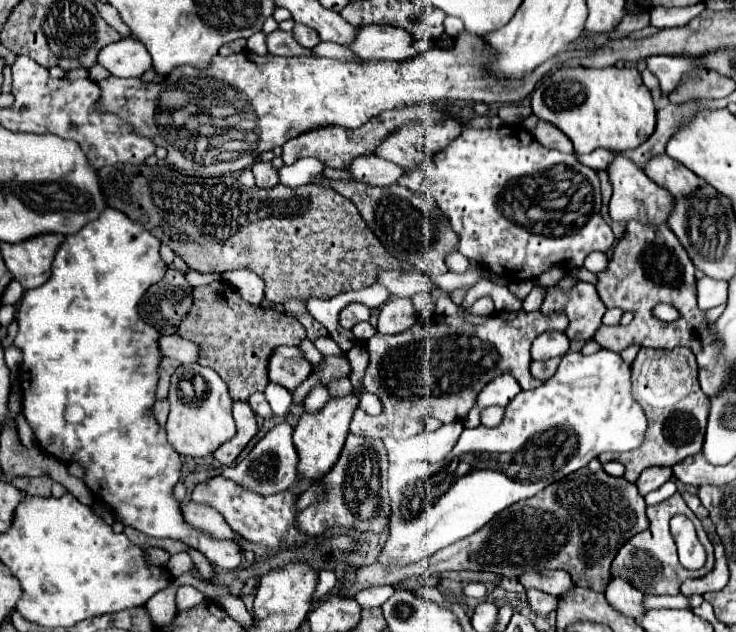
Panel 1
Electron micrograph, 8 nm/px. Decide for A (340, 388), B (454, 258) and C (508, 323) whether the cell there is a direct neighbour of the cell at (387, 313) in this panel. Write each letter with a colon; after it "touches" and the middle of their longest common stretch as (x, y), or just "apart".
A: apart
B: apart
C: touches (399, 331)

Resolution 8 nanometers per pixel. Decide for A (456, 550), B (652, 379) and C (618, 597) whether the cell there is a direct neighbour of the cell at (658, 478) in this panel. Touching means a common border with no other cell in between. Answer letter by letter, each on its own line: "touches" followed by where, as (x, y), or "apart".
A: touches (638, 490)
B: touches (652, 466)
C: apart

